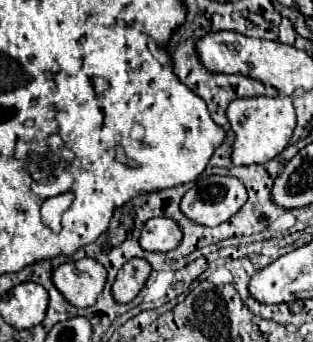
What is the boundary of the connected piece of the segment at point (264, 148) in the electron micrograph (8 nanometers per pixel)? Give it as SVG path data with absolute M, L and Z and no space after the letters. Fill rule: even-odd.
M278 94L276 98L258 96L258 98L232 100L226 114L232 124L232 130L236 132L236 140L232 148L232 162L236 166L264 164L272 160L290 144L292 132L296 128L296 112L292 100L284 94Z

